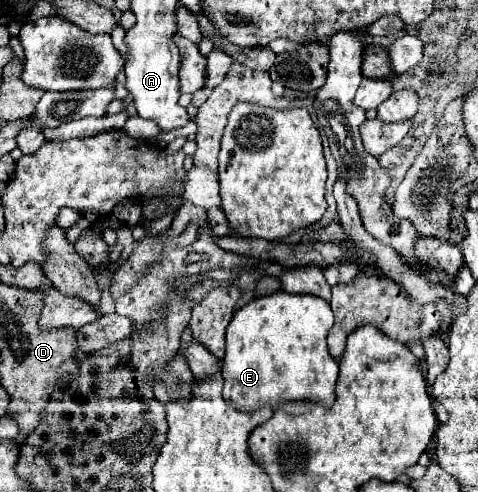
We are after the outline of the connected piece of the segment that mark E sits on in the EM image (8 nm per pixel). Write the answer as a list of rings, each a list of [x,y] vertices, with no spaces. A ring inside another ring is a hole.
[[[277,290],[239,308],[227,326],[227,352],[223,358],[225,402],[243,412],[259,410],[263,404],[275,404],[277,400],[311,400],[329,406],[335,400],[335,384],[339,374],[339,362],[329,356],[325,340],[331,326],[333,312],[329,302],[311,294],[287,294],[285,290]]]

